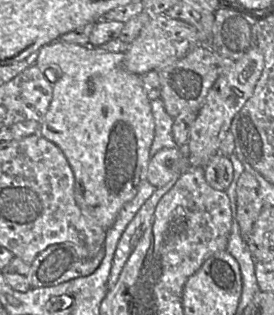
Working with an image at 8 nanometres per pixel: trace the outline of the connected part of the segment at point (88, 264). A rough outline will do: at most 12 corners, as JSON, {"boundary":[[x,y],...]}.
{"boundary":[[48,246],[30,265],[31,288],[92,274],[105,256]]}

